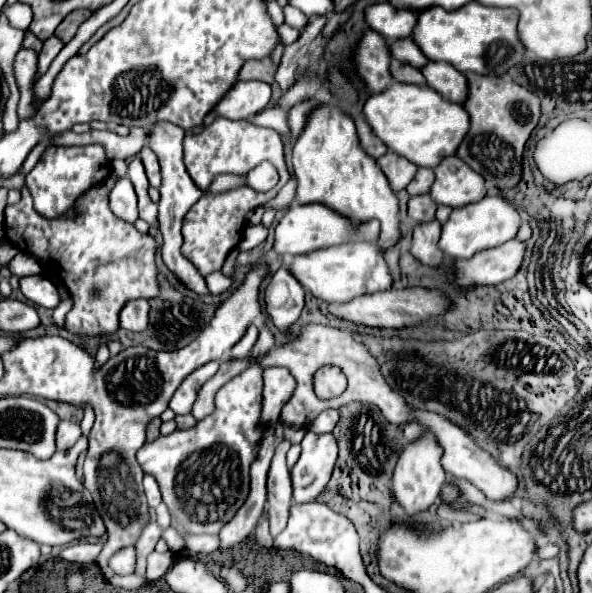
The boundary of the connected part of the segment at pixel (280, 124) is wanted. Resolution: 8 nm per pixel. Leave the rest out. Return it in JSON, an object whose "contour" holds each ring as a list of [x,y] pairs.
{"contour":[[[267,108],[267,110],[259,112],[259,114],[255,114],[253,118],[249,118],[249,122],[251,122],[251,124],[255,124],[255,122],[263,122],[265,126],[271,126],[273,130],[277,130],[277,132],[289,136],[287,114],[285,114],[283,110],[279,110],[279,108]]]}

